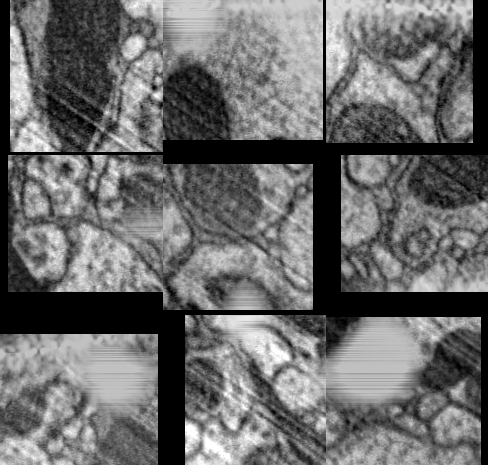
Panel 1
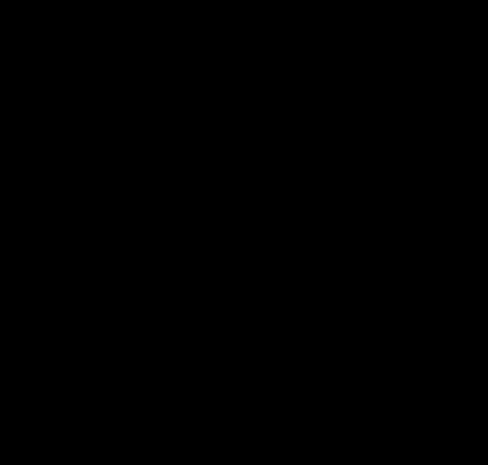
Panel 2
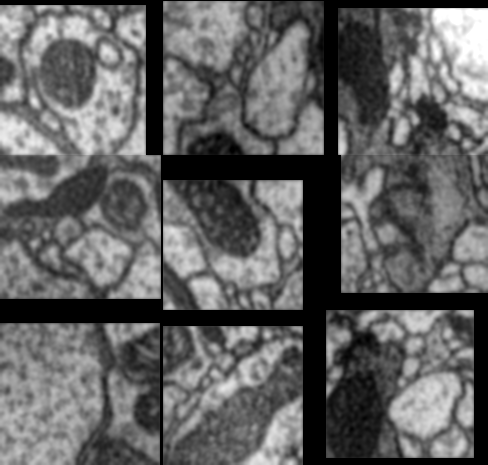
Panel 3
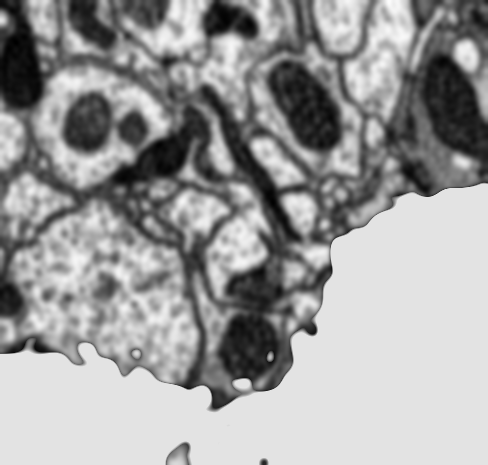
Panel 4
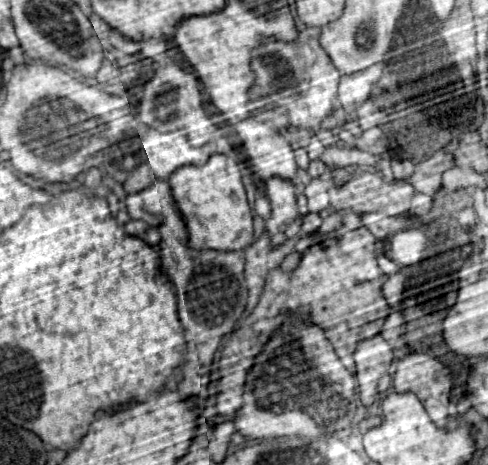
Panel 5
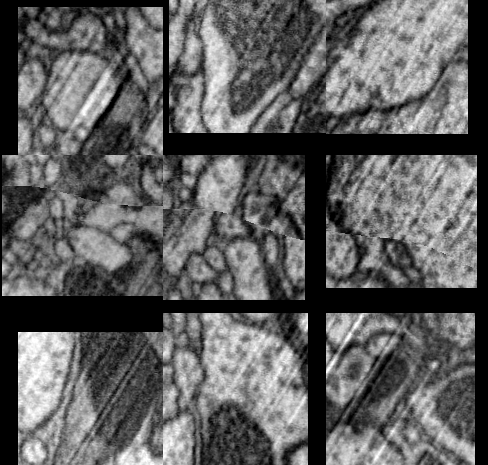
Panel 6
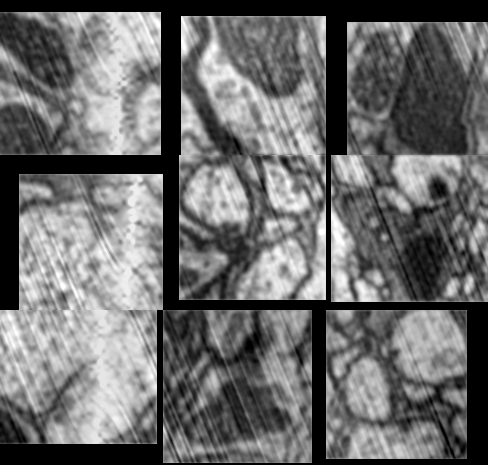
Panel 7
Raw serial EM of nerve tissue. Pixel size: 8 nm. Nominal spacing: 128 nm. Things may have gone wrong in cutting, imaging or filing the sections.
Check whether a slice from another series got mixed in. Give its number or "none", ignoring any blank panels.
none

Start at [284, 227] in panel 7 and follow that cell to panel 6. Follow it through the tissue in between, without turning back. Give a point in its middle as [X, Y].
[228, 223]

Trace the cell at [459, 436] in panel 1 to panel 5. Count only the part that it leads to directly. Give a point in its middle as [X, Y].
[159, 154]

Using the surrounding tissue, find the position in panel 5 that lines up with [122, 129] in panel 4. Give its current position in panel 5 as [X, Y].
[91, 129]

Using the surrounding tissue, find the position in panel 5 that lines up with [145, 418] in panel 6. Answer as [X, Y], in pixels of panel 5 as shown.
[391, 22]

